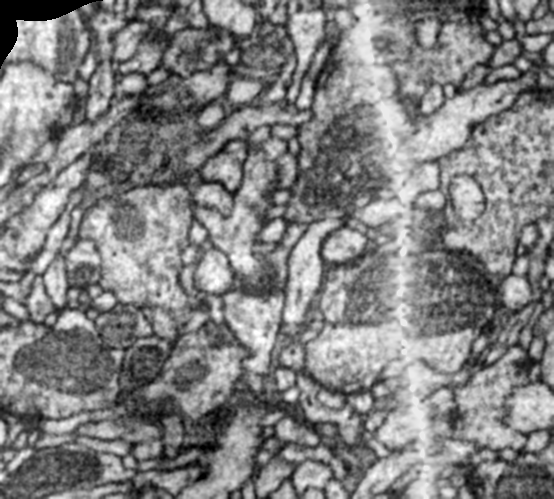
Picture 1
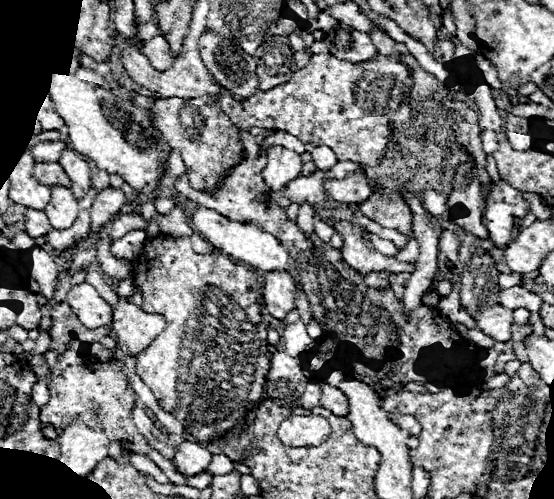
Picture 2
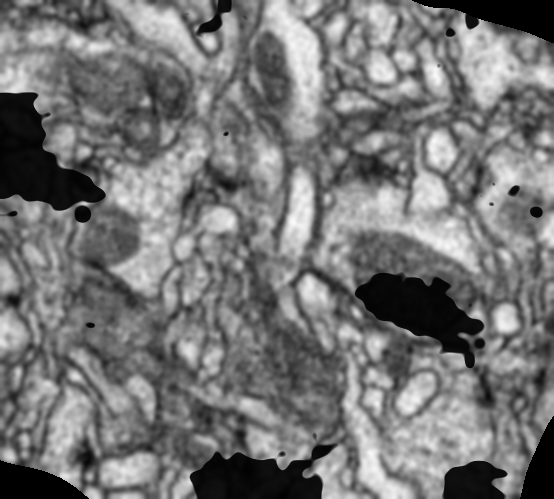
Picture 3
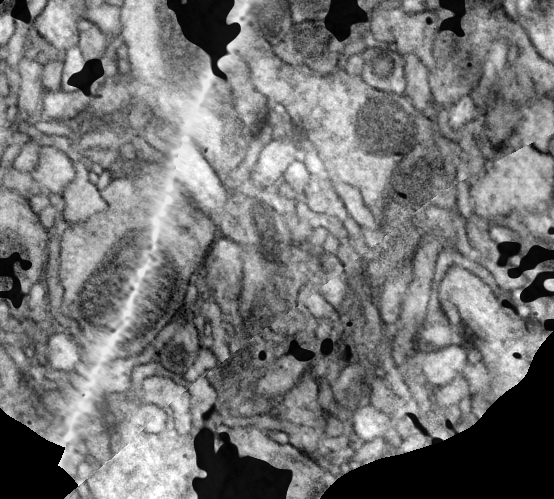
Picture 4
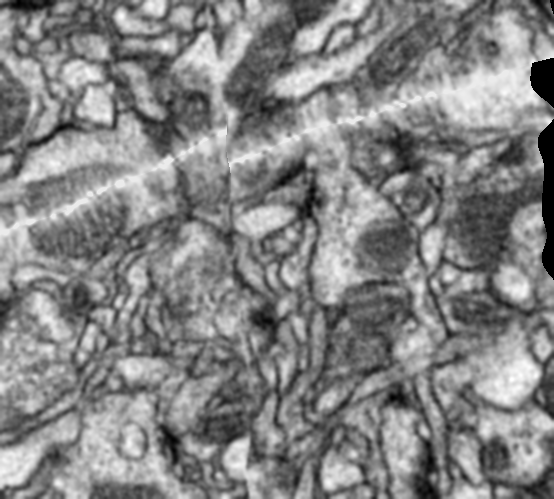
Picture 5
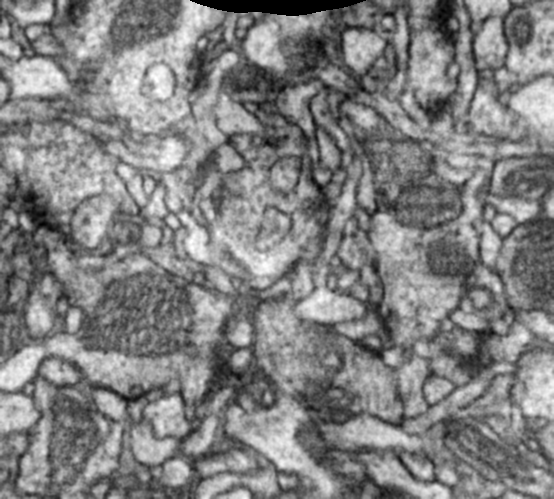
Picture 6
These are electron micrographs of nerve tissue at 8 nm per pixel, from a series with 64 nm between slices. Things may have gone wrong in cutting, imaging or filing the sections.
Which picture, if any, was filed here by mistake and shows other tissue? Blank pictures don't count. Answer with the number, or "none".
none

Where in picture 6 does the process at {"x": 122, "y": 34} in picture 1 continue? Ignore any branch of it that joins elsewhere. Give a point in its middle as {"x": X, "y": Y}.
{"x": 488, "y": 117}

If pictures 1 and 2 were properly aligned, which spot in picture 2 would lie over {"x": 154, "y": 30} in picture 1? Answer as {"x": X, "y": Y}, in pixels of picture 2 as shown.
{"x": 533, "y": 172}

